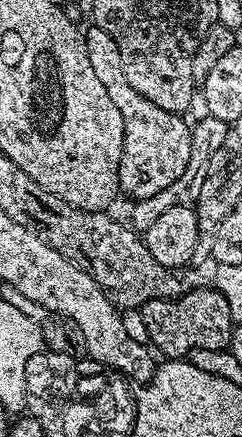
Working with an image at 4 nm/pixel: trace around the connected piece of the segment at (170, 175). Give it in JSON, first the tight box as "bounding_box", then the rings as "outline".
{"bounding_box":[84,29,191,202],"outline":[[[89,29],[84,42],[90,55],[90,67],[94,67],[94,75],[98,75],[102,87],[106,87],[114,107],[122,111],[124,142],[120,164],[120,193],[132,197],[133,202],[148,200],[169,187],[186,170],[191,149],[189,122],[184,122],[185,118],[179,113],[164,111],[158,107],[158,103],[146,99],[146,95],[138,95],[138,91],[126,83],[124,64],[113,37],[101,29]]]}

